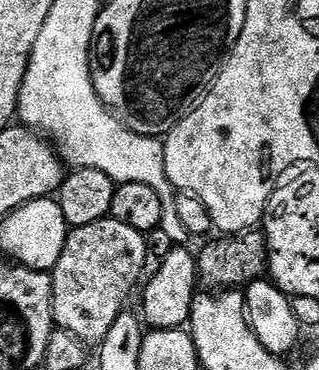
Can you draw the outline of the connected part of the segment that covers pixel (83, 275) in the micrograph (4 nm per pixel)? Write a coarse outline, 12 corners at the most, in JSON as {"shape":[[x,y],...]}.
{"shape":[[106,218],[66,235],[53,323],[110,339],[146,233]]}

